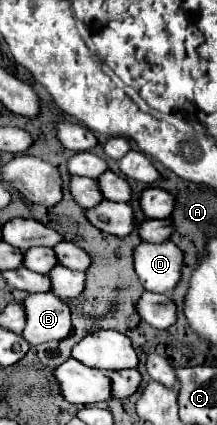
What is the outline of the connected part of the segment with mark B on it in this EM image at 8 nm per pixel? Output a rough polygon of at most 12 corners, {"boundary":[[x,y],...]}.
{"boundary":[[55,294],[23,300],[31,344],[63,340],[71,310]]}

